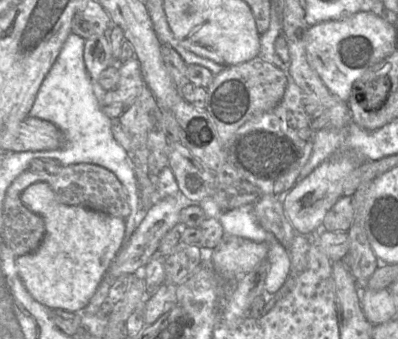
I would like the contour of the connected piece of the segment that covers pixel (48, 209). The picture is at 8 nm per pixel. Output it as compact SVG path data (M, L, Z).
M46 183L26 188L21 200L26 208L43 218L45 236L34 252L16 258L19 277L29 294L45 307L82 312L122 248L125 220L59 203Z

